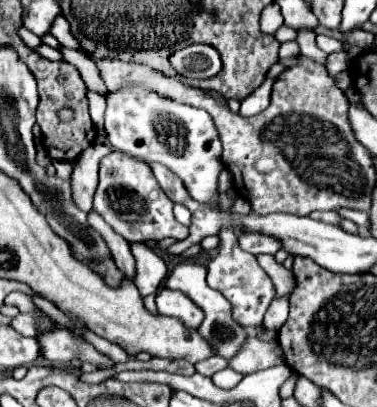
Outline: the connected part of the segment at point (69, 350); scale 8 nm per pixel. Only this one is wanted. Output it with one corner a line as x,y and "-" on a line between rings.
59,329
51,335
45,335
39,339
39,343
47,359
53,363
71,363
73,359
77,359
81,363
93,363
99,369
115,367
115,363
107,355
101,355
91,343
75,337
67,329

